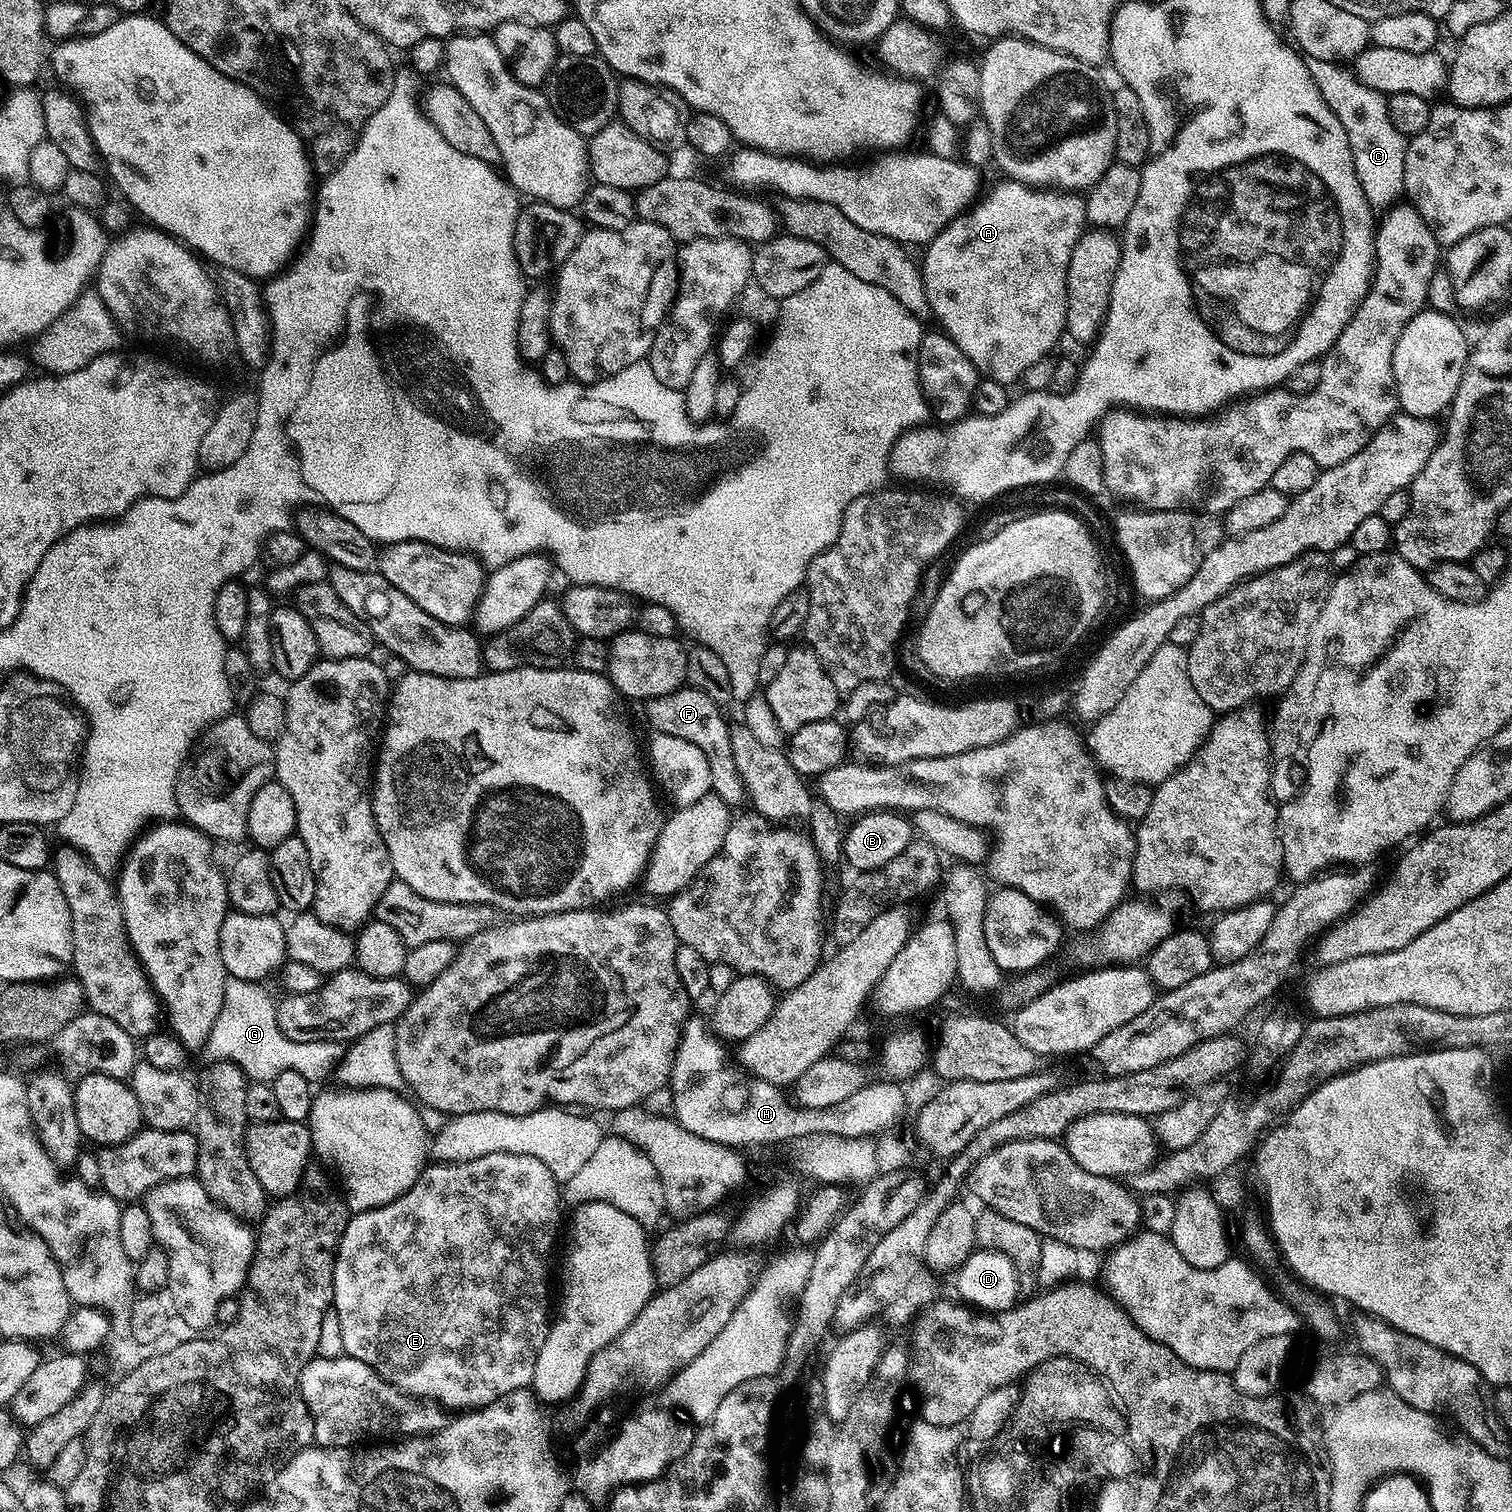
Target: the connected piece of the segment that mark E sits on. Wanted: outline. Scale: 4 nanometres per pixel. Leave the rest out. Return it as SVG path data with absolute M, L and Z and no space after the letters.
M494 1153L474 1161L429 1163L411 1190L394 1202L349 1215L348 1224L340 1233L340 1245L336 1248L332 1295L332 1308L338 1318L338 1326L342 1326L344 1355L366 1362L366 1366L375 1370L383 1380L401 1388L409 1396L424 1402L435 1402L444 1410L485 1408L502 1394L529 1387L538 1362L538 1350L542 1350L542 1342L546 1342L550 1327L548 1267L552 1264L552 1247L560 1236L560 1206L561 1181L556 1180L538 1158L526 1154Z

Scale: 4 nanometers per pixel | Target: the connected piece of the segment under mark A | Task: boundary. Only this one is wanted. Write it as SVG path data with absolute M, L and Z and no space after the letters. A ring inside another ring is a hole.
M1007 178L1001 179L999 188L993 190L988 197L985 195L975 206L968 209L963 216L956 220L951 220L940 233L932 239L932 243L927 245L928 261L923 261L922 275L924 277L924 289L928 299L928 307L931 315L936 315L937 325L942 326L950 339L970 358L970 362L976 367L977 373L983 374L987 379L999 380L1003 384L1009 385L1012 380L1019 381L1026 370L1034 362L1047 357L1060 340L1060 335L1065 335L1066 329L1066 274L1070 266L1070 254L1078 242L1078 238L1086 231L1086 221L1084 218L1084 205L1075 195L1053 194L1051 191L1037 191L1037 189L1027 185L1019 184L1017 180Z

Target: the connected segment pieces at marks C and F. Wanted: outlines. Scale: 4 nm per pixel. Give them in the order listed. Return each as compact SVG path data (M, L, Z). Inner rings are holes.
M1309 59L1307 65L1310 78L1314 78L1326 106L1334 110L1338 122L1342 122L1342 130L1348 132L1354 170L1362 186L1362 194L1366 194L1373 209L1391 209L1404 196L1404 163L1408 140L1401 132L1394 130L1394 122L1390 122L1388 97L1366 86L1355 71L1343 63Z
M685 686L670 694L662 694L658 698L647 701L643 708L657 733L684 738L687 742L694 743L703 754L706 754L713 778L712 791L716 795L721 796L729 806L745 803L744 783L738 774L738 766L734 766L732 728L724 721L724 716L720 713L723 712L721 705L706 698L706 694L702 694L702 690Z

